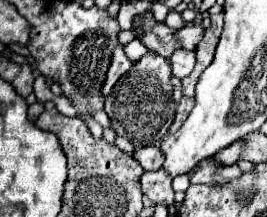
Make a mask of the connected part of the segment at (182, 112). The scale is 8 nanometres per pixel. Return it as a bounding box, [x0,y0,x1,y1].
[167,97,195,135]

